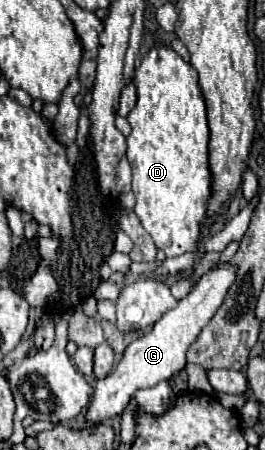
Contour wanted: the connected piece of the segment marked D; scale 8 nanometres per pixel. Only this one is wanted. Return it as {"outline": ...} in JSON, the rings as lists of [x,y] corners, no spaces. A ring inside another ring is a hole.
{"outline":[[[160,45],[142,57],[134,73],[134,85],[138,101],[126,117],[132,127],[126,137],[126,157],[134,177],[134,213],[156,247],[168,257],[178,257],[194,249],[210,197],[208,121],[198,71],[174,49]]]}

